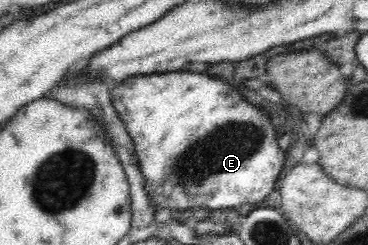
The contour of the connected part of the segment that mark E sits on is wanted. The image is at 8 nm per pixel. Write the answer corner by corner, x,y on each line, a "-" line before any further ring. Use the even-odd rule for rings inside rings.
180,70
174,72
136,75
111,88
111,101
117,115
124,122
132,143
141,176
155,210
190,210
190,208
236,208
242,204
255,207
274,190
285,165
286,150
279,143
278,128
258,106
248,102
242,93
219,79
204,72

